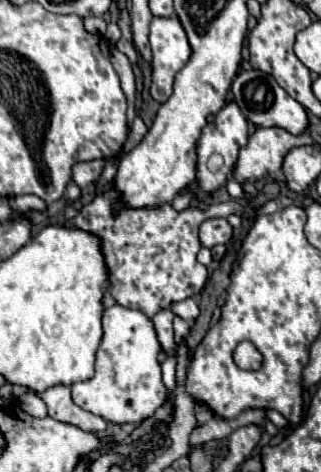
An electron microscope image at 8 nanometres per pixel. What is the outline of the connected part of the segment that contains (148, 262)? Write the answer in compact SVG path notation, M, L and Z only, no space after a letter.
M116 187L102 191L94 197L92 203L82 207L82 213L70 221L66 227L80 227L84 231L96 231L100 239L104 239L104 257L110 269L110 295L122 307L142 311L148 319L156 313L170 309L172 303L194 297L202 291L208 271L202 263L198 263L196 255L202 249L198 229L202 221L212 217L228 217L230 214L243 216L246 212L258 215L272 214L277 211L276 200L270 200L255 212L240 203L216 203L208 209L186 207L184 211L176 211L172 203L164 203L158 207L130 207L122 205L114 211L114 207L122 201L122 193Z

